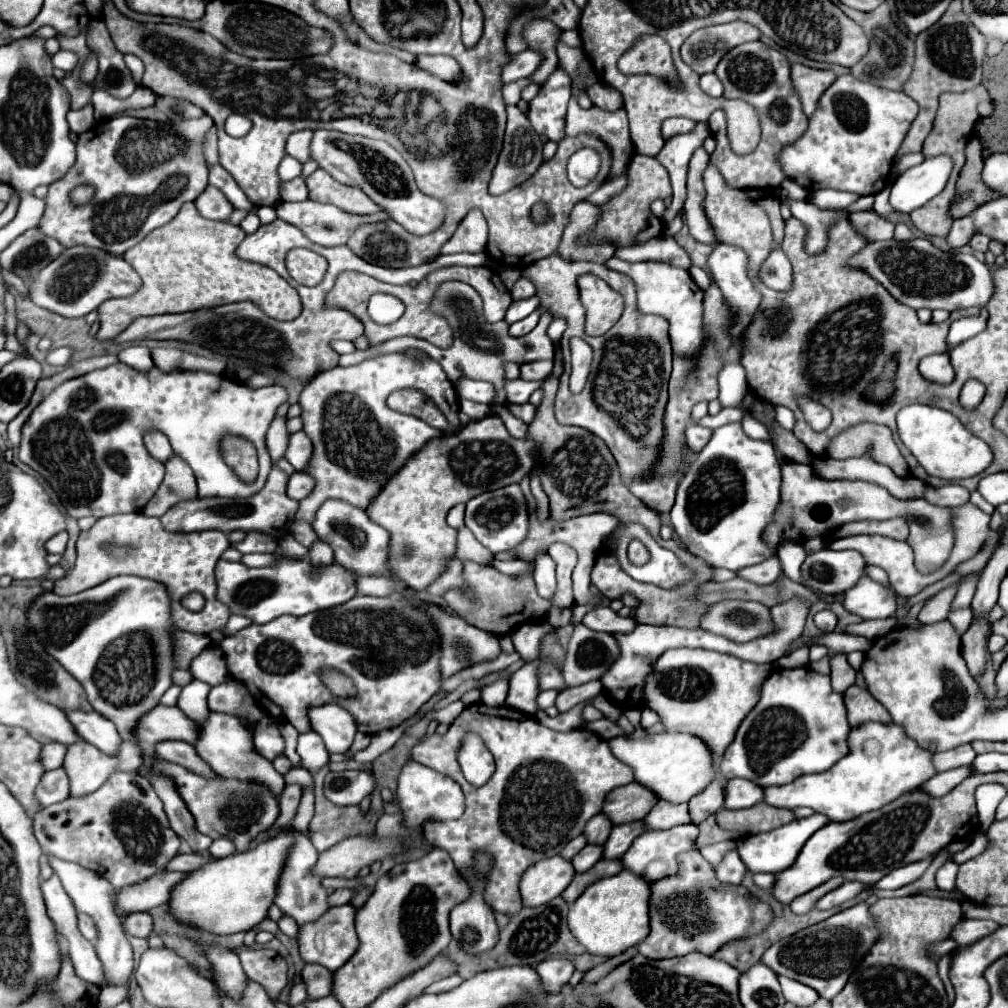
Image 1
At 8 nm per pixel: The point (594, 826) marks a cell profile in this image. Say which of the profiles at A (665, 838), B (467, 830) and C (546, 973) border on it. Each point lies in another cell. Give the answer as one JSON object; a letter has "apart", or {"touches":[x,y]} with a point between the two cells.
{"A":"apart","B":{"touches":[588,820]},"C":"apart"}

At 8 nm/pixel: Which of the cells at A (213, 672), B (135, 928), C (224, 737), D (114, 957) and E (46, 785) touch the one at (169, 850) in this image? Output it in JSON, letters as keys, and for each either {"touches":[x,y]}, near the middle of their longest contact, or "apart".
{"A":"apart","B":"apart","C":"apart","D":{"touches":[88,869]},"E":{"touches":[57,801]}}

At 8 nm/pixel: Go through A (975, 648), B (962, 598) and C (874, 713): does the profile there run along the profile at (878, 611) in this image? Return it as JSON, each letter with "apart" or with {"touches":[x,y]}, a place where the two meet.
{"A":"apart","B":"apart","C":"apart"}

